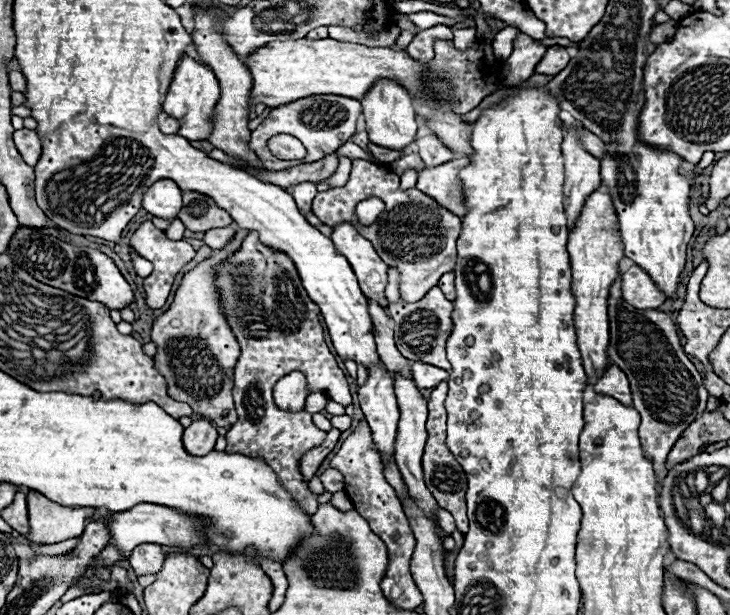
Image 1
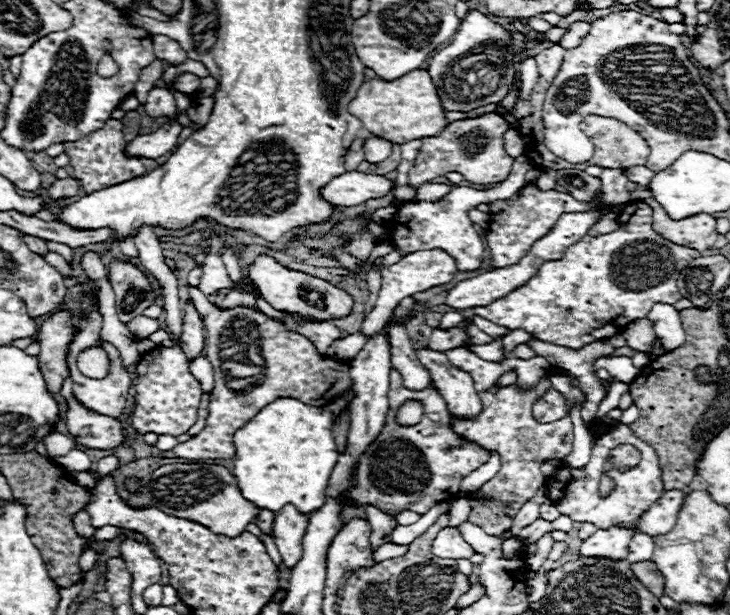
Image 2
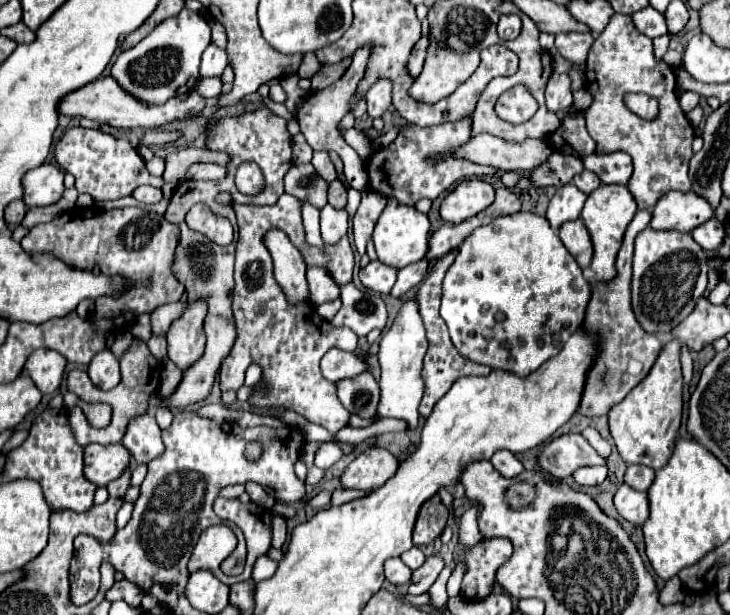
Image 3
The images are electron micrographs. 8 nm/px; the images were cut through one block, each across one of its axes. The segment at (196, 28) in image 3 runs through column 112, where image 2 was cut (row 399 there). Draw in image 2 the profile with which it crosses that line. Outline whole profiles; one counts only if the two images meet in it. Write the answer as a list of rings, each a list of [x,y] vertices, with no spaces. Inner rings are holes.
[[[66,378],[62,384],[62,398],[66,400],[64,424],[72,434],[78,446],[94,448],[94,450],[110,450],[118,448],[124,440],[124,430],[118,418],[108,418],[104,414],[96,414],[94,410],[84,408],[72,392],[72,380]]]

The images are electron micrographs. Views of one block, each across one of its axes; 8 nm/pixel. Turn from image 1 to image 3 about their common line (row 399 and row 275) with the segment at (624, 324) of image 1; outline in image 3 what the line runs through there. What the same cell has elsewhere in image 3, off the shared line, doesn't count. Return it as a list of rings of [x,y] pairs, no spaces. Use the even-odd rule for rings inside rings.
[[[646,228],[636,236],[634,276],[632,276],[632,308],[650,334],[670,334],[696,306],[708,284],[706,252],[690,234],[660,232]]]

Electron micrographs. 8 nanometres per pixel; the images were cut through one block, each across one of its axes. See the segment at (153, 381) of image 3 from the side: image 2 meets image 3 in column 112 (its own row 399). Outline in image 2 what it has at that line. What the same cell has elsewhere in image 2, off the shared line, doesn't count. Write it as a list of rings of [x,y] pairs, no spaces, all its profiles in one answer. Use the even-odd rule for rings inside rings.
[[[392,368],[386,424],[372,442],[372,446],[368,446],[368,450],[360,456],[354,468],[354,488],[350,488],[346,494],[348,506],[374,506],[392,516],[400,514],[402,510],[426,514],[434,504],[442,500],[452,500],[452,496],[460,490],[460,482],[470,472],[486,464],[488,458],[490,454],[484,448],[474,442],[458,440],[452,434],[448,406],[440,392],[434,388],[434,384],[422,392],[406,390],[402,386],[398,370]],[[408,400],[418,400],[422,404],[422,420],[414,426],[400,426],[396,422],[396,414],[400,406],[404,406]]]

